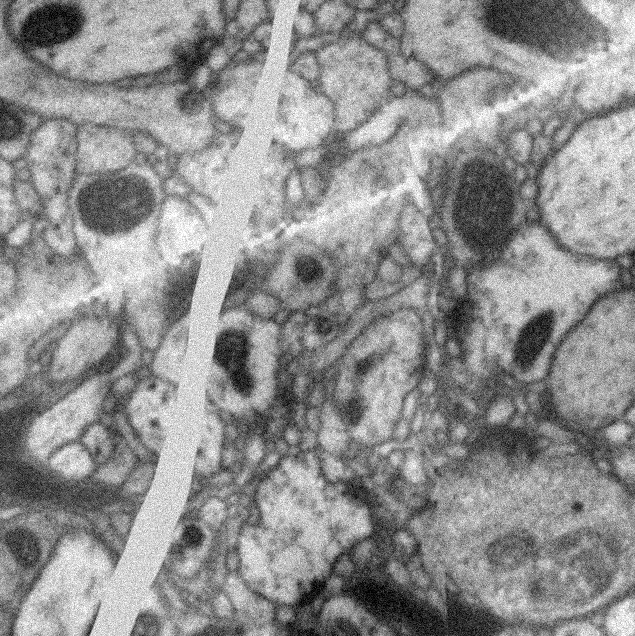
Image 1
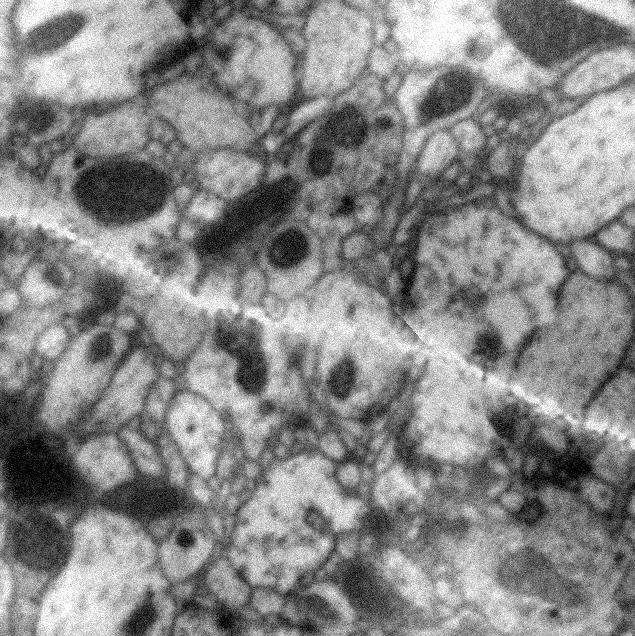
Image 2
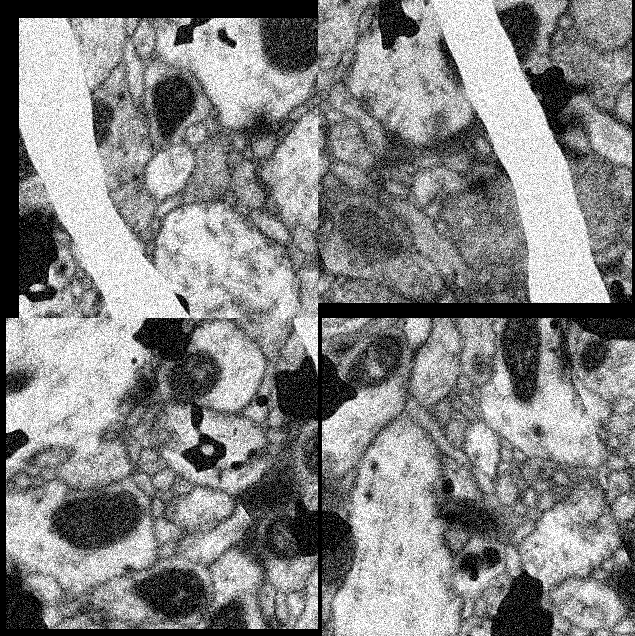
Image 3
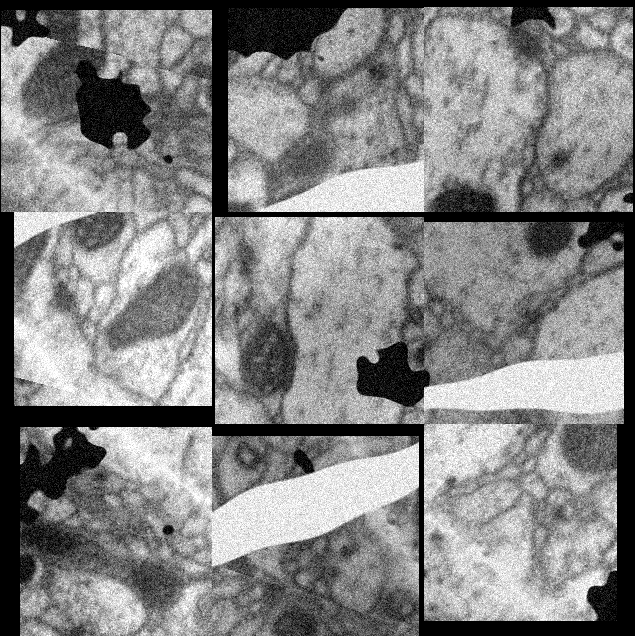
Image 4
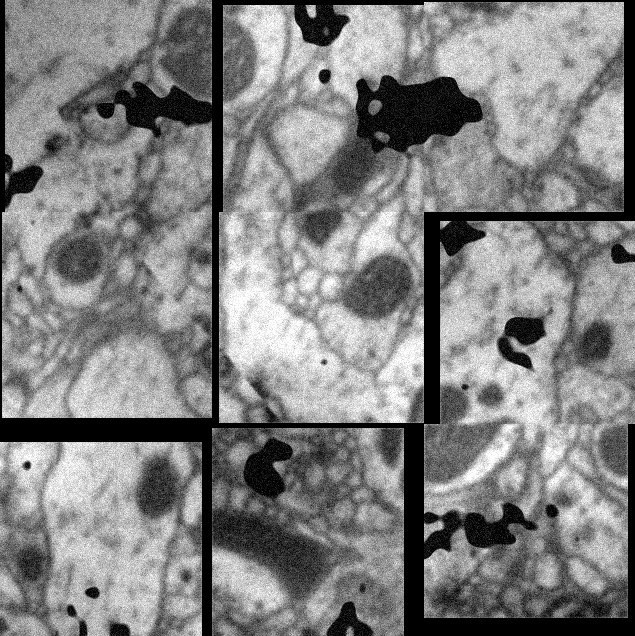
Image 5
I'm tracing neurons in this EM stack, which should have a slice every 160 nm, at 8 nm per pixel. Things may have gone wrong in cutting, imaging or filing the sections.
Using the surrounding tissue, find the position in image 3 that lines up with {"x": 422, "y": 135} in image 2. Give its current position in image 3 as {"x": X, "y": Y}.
{"x": 164, "y": 140}

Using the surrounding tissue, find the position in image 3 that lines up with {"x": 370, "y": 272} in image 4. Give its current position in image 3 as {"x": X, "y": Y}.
{"x": 430, "y": 469}

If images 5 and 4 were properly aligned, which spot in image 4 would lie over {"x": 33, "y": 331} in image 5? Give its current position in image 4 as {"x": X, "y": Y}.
{"x": 261, "y": 587}

